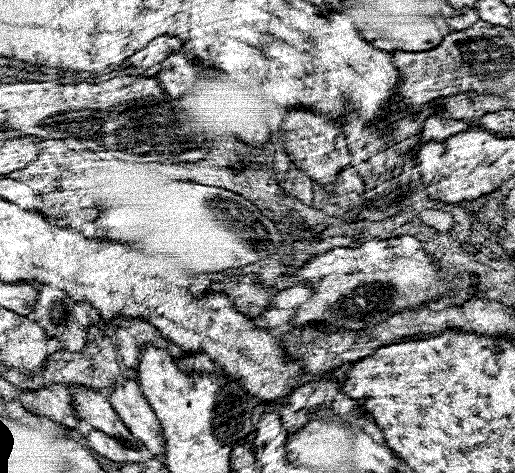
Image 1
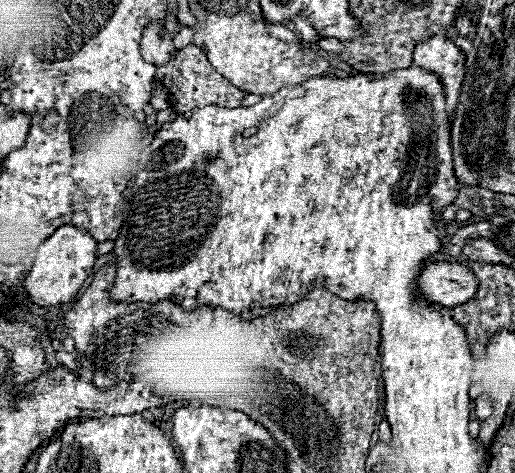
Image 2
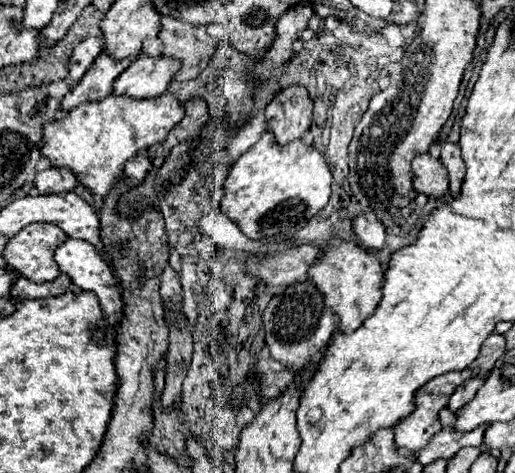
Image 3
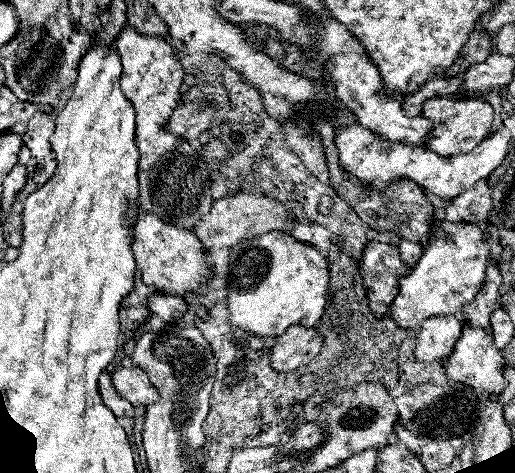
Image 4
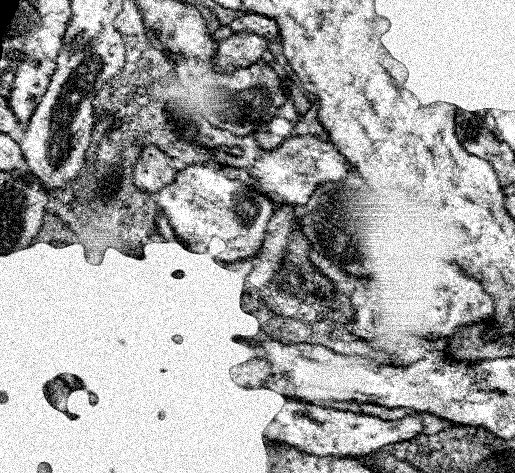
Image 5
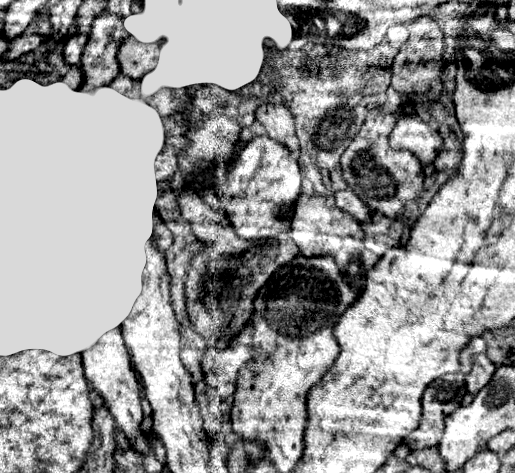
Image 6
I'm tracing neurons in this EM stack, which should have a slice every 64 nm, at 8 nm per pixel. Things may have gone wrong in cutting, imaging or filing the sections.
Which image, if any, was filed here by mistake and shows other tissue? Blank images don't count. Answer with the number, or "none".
2

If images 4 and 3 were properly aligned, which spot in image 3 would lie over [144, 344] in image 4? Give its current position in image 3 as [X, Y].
[398, 200]

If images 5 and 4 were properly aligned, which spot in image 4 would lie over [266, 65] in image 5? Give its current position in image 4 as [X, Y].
[135, 364]

